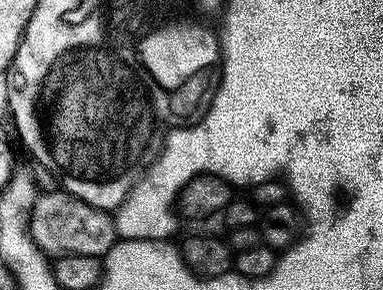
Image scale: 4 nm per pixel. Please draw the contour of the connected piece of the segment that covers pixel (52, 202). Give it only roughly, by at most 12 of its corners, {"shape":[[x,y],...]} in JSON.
{"shape":[[38,195],[28,234],[49,258],[104,257],[113,216],[80,195]]}

